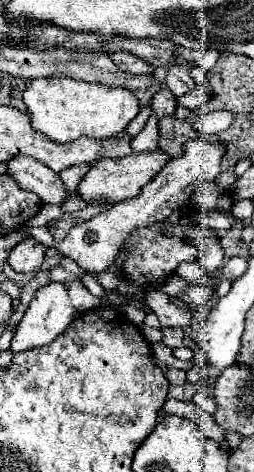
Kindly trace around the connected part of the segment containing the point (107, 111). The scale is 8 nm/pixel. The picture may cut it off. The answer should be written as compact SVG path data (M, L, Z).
M36 78L30 80L24 92L30 120L54 142L74 142L82 136L110 138L124 132L126 124L138 114L140 102L128 88L108 86L98 82L82 82L74 78Z

